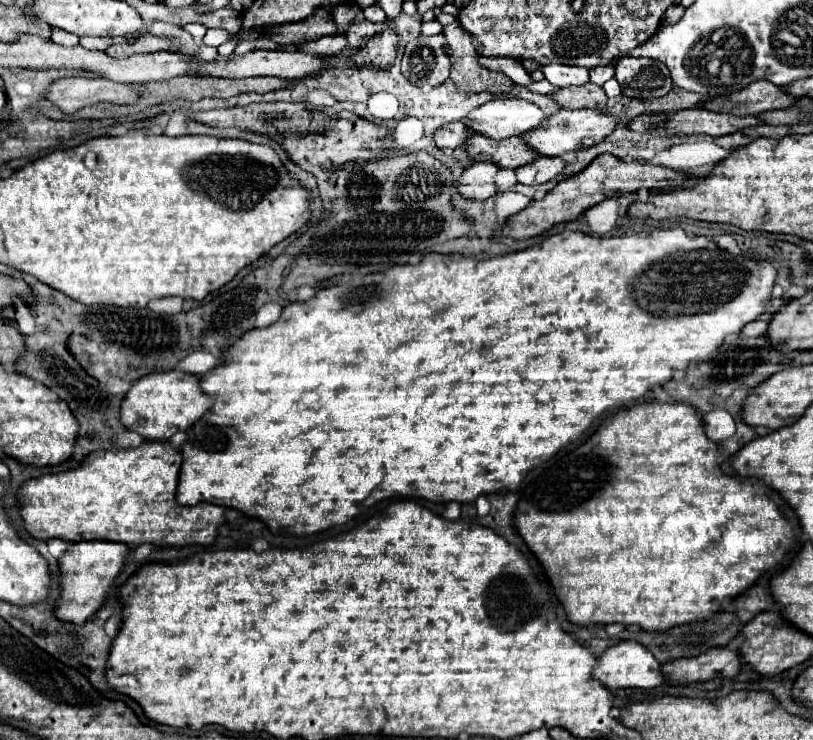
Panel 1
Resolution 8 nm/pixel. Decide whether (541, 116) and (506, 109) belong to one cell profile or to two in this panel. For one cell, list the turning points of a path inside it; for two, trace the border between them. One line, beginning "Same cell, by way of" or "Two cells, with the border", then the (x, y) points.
Same cell, by way of (523, 113)

